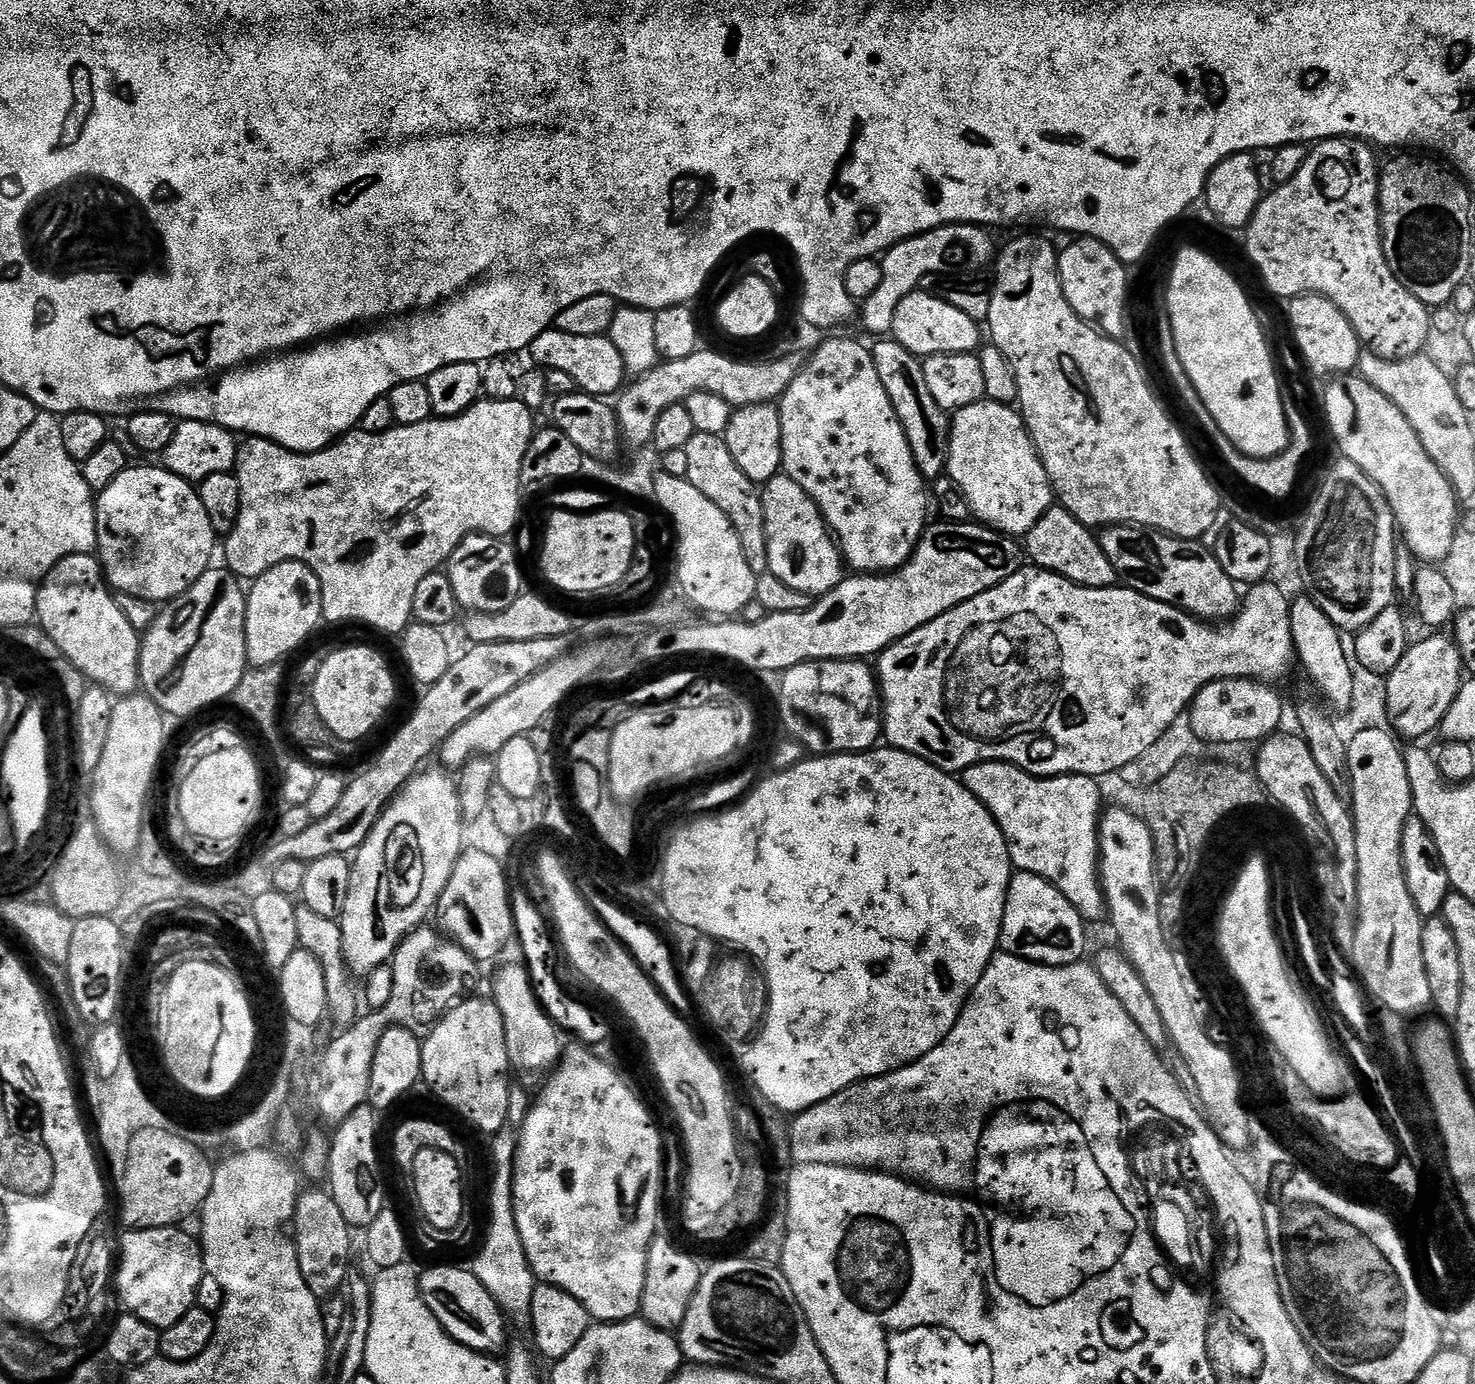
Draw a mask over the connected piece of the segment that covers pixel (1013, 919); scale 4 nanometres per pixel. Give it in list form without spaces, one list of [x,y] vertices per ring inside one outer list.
[[[1017,871],[1008,884],[1006,894],[1006,910],[1000,927],[999,947],[1011,956],[1023,960],[1032,960],[1036,964],[1049,964],[1057,968],[1063,964],[1074,964],[1085,959],[1084,956],[1084,927],[1086,921],[1074,910],[1069,900],[1057,890],[1046,878],[1038,878],[1029,872]]]

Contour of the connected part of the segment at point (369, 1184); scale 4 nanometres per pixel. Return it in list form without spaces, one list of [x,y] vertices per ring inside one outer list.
[[[371,1106],[354,1110],[330,1136],[326,1184],[334,1202],[338,1202],[338,1210],[342,1210],[342,1218],[356,1230],[369,1228],[386,1206],[380,1185],[380,1156],[376,1153],[376,1131],[380,1128],[376,1116],[377,1109]]]

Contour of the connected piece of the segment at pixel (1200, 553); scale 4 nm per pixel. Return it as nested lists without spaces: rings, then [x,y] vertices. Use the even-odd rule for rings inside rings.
[[[1113,526],[1099,533],[1098,539],[1110,566],[1127,587],[1180,608],[1205,622],[1223,622],[1236,615],[1242,596],[1237,585],[1222,570],[1215,551],[1194,540],[1179,540],[1139,526]]]

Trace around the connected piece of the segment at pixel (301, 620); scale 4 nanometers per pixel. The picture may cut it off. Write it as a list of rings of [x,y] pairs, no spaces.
[[[287,560],[266,574],[257,576],[247,589],[246,604],[246,650],[248,664],[261,668],[281,663],[295,648],[308,640],[308,635],[322,624],[324,607],[322,590],[314,570],[297,560]]]

